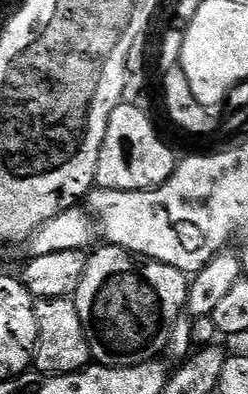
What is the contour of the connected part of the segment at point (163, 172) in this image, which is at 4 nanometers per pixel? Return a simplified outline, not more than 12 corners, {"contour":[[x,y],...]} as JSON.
{"contour":[[122,102],[107,122],[96,187],[146,192],[179,160],[149,112]]}

